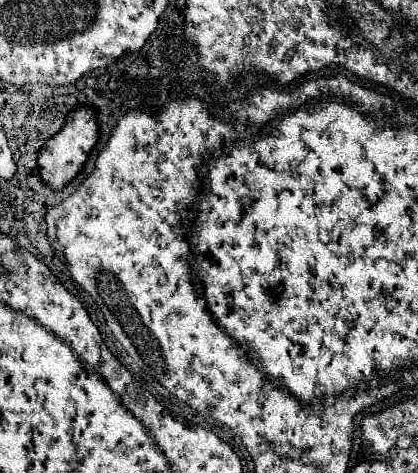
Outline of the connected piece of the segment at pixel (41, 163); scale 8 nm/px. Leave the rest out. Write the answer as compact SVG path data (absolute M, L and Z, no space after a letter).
M77 106L73 112L67 114L65 126L53 138L49 138L45 142L45 146L39 150L37 166L39 166L41 180L51 190L63 190L65 184L71 182L79 174L83 164L87 162L87 156L89 156L91 148L95 146L97 138L99 138L99 126L97 126L95 110L89 106Z

